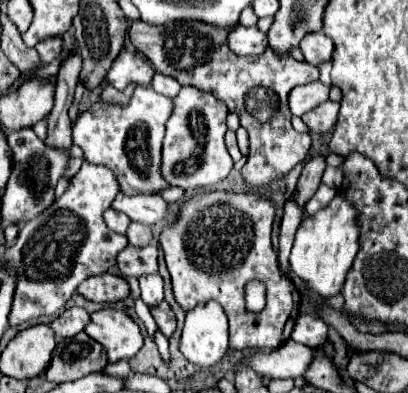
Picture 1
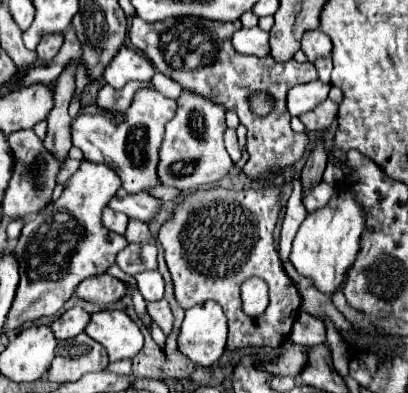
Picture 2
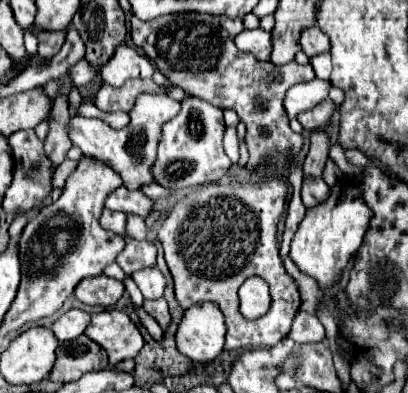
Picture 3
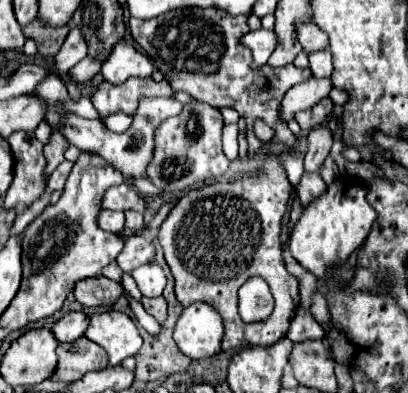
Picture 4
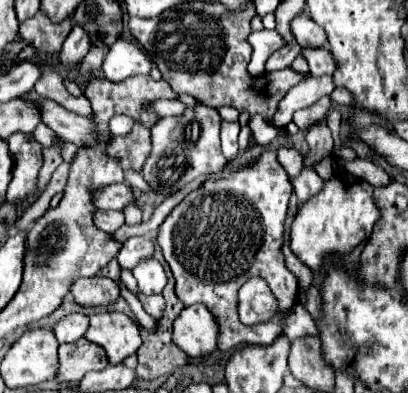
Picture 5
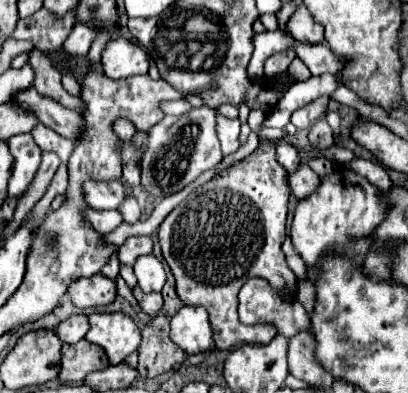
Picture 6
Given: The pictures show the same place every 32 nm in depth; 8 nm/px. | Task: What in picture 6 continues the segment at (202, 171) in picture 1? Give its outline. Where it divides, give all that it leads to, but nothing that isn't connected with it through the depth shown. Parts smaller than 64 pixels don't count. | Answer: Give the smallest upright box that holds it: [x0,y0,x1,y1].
[140,106,222,200]

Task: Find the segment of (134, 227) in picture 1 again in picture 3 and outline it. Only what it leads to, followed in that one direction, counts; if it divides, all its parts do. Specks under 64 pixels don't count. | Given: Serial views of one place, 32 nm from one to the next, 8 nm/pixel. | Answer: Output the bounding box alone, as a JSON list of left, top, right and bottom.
[126,216,146,238]

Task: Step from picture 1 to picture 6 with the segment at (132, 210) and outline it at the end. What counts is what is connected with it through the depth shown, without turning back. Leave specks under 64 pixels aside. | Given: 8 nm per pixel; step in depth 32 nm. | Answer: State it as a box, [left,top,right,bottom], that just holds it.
[84,182,124,210]

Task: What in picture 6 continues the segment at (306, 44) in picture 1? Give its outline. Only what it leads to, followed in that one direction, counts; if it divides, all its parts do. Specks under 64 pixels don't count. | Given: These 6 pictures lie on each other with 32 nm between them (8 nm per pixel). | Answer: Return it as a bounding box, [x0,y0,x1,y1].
[286,6,324,44]

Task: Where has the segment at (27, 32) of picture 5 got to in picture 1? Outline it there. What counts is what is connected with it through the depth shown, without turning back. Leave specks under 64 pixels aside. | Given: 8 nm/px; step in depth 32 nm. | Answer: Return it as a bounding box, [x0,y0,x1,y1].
[36,36,62,64]

